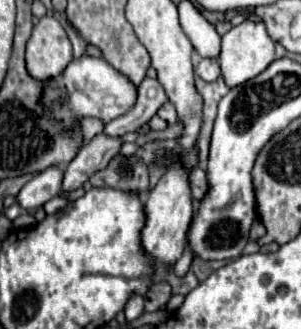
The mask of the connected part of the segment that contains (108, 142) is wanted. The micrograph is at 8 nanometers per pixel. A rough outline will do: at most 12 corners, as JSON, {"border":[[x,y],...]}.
{"border":[[95,135],[63,177],[63,191],[81,187],[121,151],[121,137]]}

